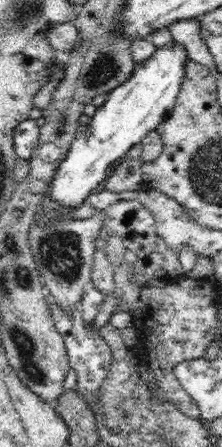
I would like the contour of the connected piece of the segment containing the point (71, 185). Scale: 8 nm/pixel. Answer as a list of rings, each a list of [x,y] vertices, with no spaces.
[[[174,42],[170,47],[156,47],[152,57],[142,65],[135,64],[129,80],[109,92],[108,99],[96,108],[91,120],[80,126],[70,144],[65,160],[53,175],[49,196],[62,208],[77,208],[89,194],[100,189],[109,169],[125,157],[127,150],[139,144],[147,132],[156,130],[173,110],[185,76],[187,51]]]

